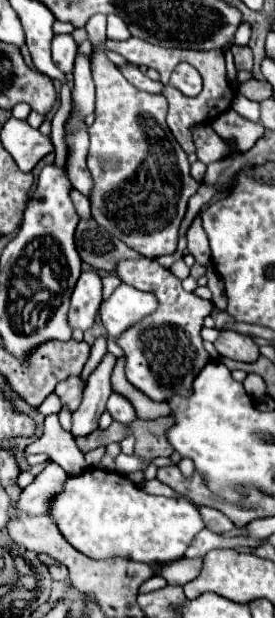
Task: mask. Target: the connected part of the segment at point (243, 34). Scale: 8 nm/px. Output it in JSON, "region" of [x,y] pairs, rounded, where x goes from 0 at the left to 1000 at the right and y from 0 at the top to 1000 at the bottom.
{"region":[[[876,40],[869,47],[862,47],[862,53],[855,53],[855,60],[840,63],[840,70],[833,73],[818,73],[804,83],[818,83],[818,79],[833,79],[833,76],[847,76],[847,73],[898,73],[898,66],[905,66],[905,60],[913,60],[913,44],[905,40]]]}

